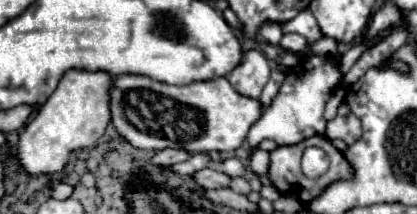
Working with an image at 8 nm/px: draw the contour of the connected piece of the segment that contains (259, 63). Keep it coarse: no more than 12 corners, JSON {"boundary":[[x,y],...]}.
{"boundary":[[260,50],[228,74],[234,90],[258,98],[270,78]]}

